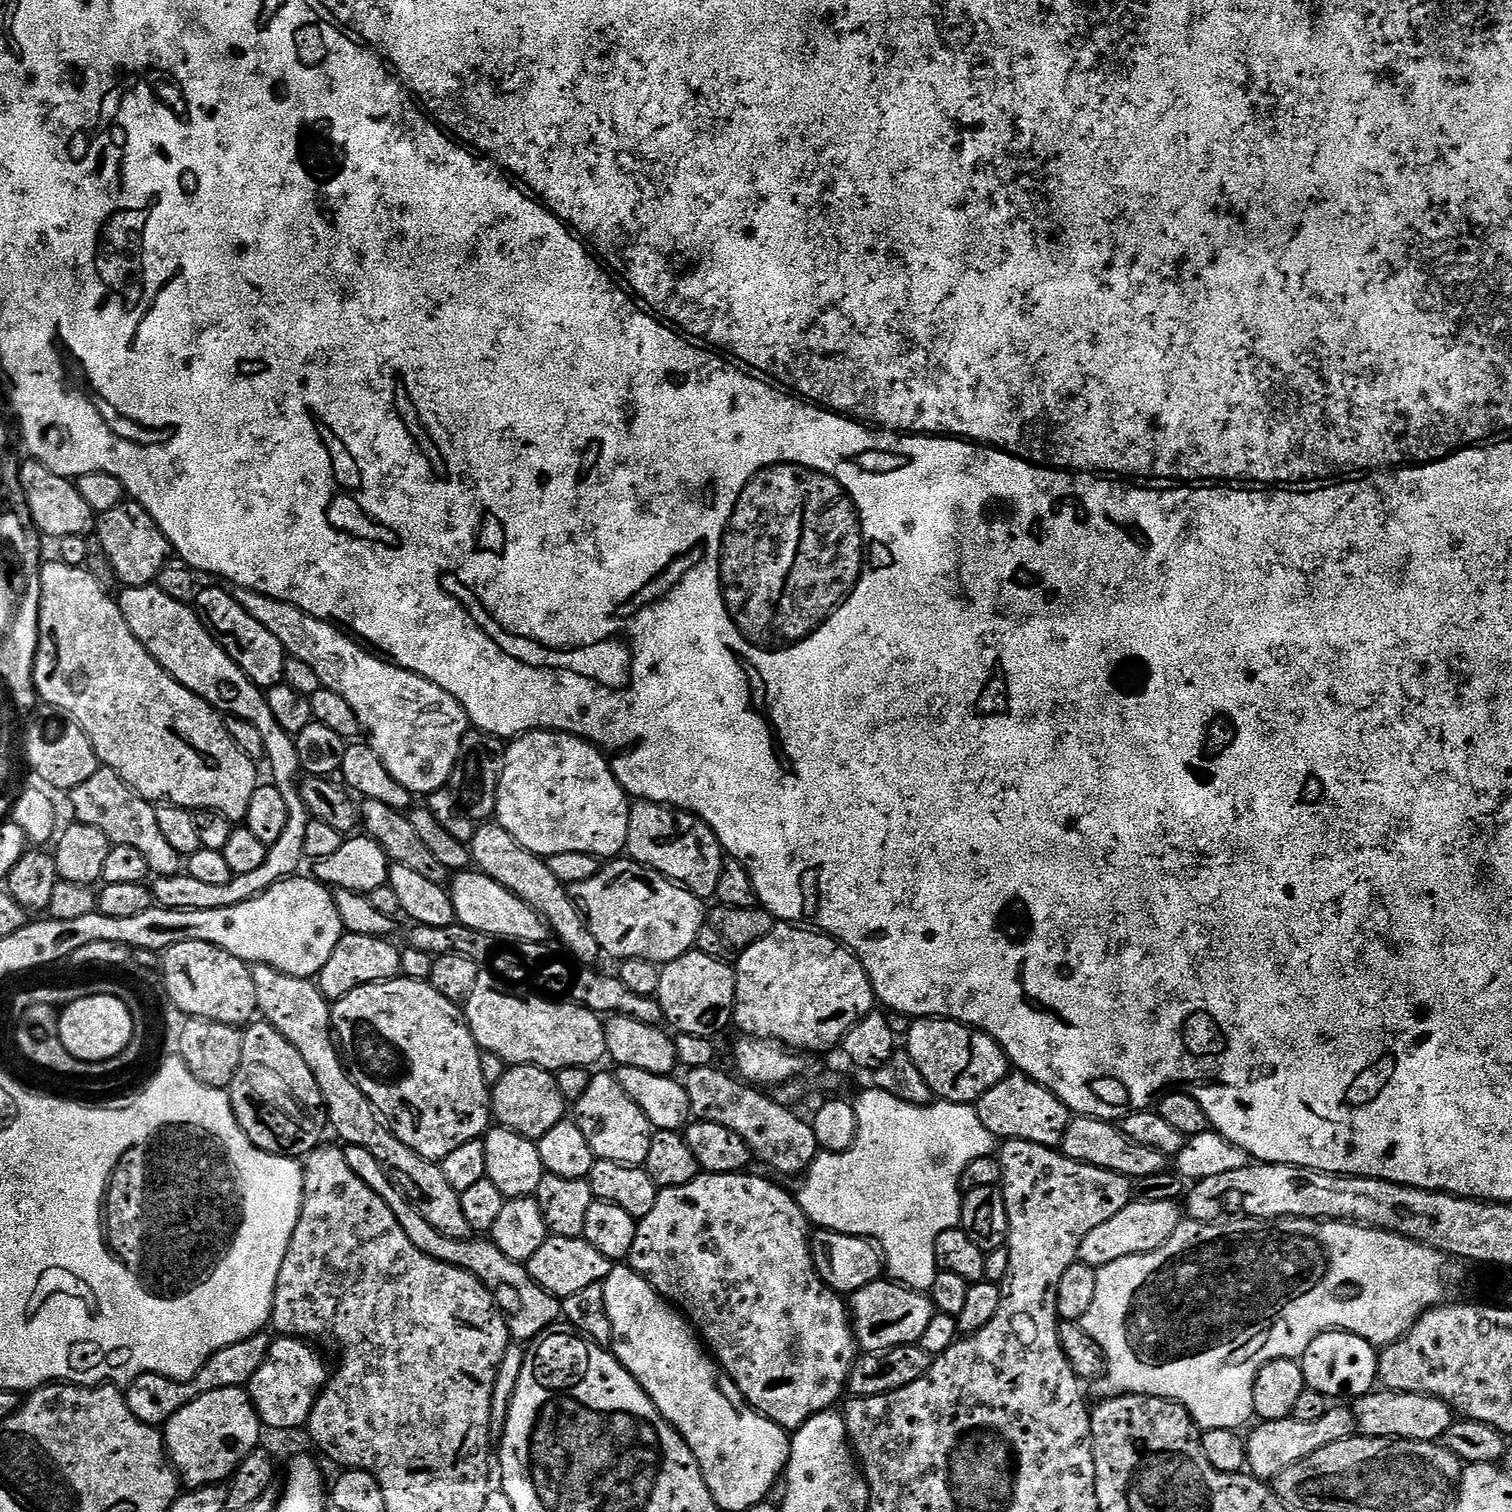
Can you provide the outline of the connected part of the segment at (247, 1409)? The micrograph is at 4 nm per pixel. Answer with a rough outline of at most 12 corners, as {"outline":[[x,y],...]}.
{"outline":[[215,1388],[163,1425],[188,1490],[224,1484],[261,1447],[244,1388]]}

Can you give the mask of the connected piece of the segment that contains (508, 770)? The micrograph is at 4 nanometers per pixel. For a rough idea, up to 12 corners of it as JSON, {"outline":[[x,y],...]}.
{"outline":[[569,732],[507,745],[495,819],[535,856],[619,857],[630,797]]}

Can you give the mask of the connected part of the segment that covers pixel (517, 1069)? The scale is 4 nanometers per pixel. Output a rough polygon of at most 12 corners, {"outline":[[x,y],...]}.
{"outline":[[509,1067],[491,1085],[495,1123],[539,1142],[566,1116],[555,1075]]}

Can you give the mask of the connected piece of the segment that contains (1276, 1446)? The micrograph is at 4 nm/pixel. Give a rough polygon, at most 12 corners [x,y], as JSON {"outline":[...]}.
{"outline":[[1351,1407],[1315,1422],[1265,1420],[1247,1433],[1247,1471],[1275,1481],[1286,1466],[1357,1431]]}

